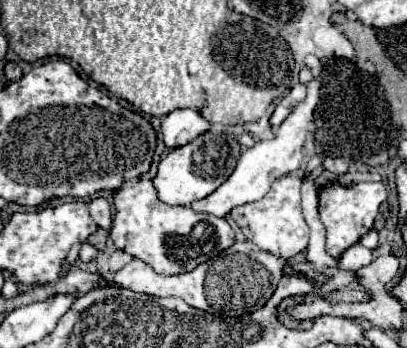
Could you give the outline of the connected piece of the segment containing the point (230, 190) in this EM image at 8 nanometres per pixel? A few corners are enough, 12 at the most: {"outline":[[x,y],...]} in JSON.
{"outline":[[321,83],[281,123],[275,139],[245,149],[231,177],[191,207],[225,217],[297,171]]}

